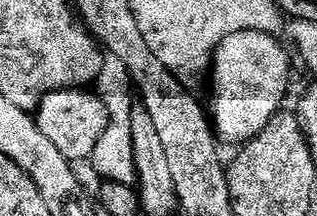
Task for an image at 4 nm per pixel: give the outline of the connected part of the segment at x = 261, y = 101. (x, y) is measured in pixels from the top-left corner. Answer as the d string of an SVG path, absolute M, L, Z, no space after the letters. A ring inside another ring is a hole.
M242 32L219 43L219 49L213 57L215 97L211 100L211 108L209 104L209 116L216 137L224 145L246 144L261 134L276 112L284 107L283 95L287 92L291 64L287 61L286 50L275 39L270 32Z

